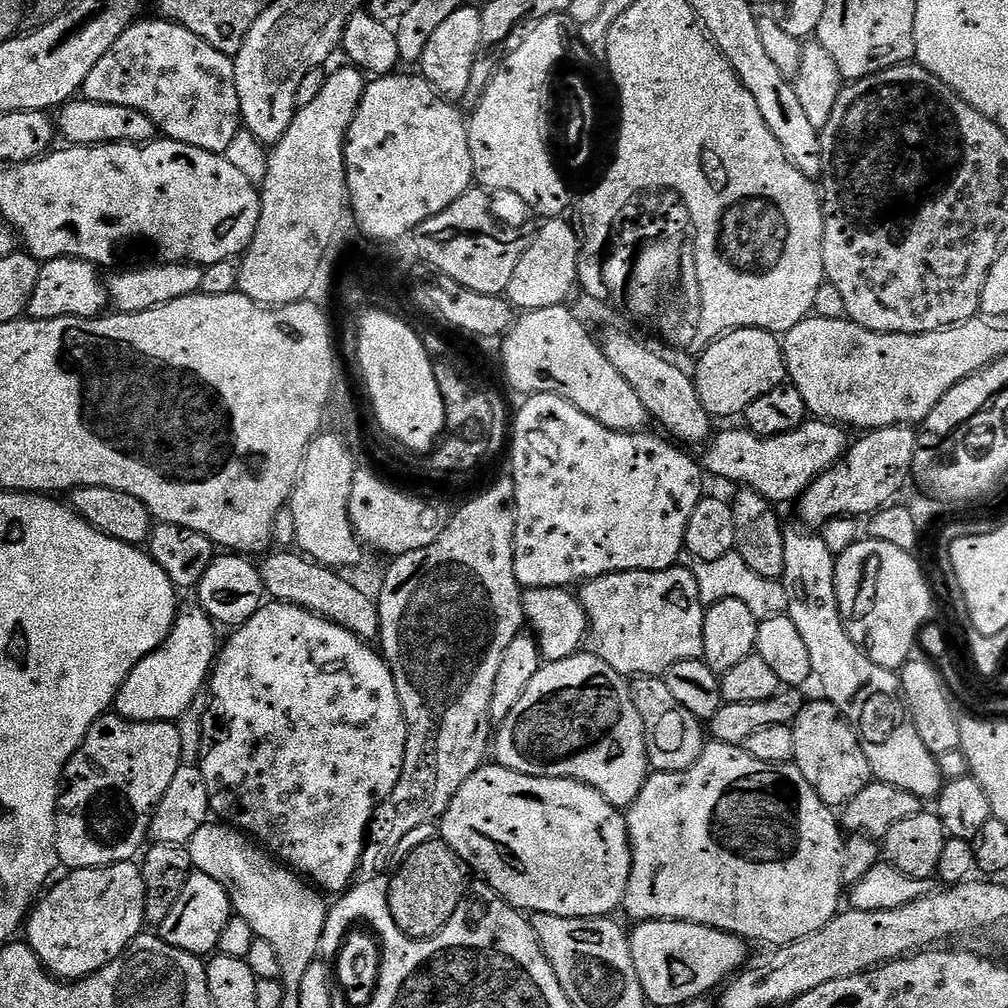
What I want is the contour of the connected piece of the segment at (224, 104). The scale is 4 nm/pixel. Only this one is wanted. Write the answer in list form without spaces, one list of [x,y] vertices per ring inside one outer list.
[[[137,19],[136,23],[128,27],[118,42],[114,42],[114,46],[110,46],[105,56],[86,74],[82,85],[83,99],[92,100],[95,104],[136,110],[150,120],[153,129],[161,137],[177,140],[198,150],[224,154],[242,128],[233,57],[214,50],[210,42],[198,38],[198,34],[172,20],[144,19]]]

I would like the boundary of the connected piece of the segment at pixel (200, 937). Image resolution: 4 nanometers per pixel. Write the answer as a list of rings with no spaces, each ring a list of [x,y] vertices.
[[[197,870],[188,873],[186,882],[174,898],[174,906],[170,906],[170,914],[158,926],[160,939],[170,946],[181,948],[187,952],[197,954],[212,954],[217,951],[216,943],[230,918],[234,915],[231,898],[223,888],[209,874]]]

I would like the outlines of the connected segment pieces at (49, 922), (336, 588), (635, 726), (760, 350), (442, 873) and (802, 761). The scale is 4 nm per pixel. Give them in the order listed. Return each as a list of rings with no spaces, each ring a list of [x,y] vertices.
[[[136,862],[111,864],[101,868],[77,868],[64,875],[68,876],[62,877],[60,881],[57,879],[31,909],[26,920],[26,943],[43,962],[47,972],[51,972],[61,982],[71,982],[94,974],[102,970],[102,966],[114,962],[114,958],[118,958],[128,948],[128,943],[145,931],[146,886],[141,865]]]
[[[275,550],[276,552],[269,551],[267,555],[263,557],[264,561],[259,561],[258,567],[260,569],[260,577],[262,578],[262,582],[264,583],[265,593],[273,601],[279,602],[281,604],[293,604],[294,606],[298,606],[299,608],[305,608],[307,612],[313,612],[316,616],[321,616],[322,618],[326,618],[330,622],[334,622],[338,626],[342,626],[346,630],[350,630],[350,634],[354,634],[358,637],[358,639],[365,642],[372,642],[377,639],[380,635],[380,615],[378,614],[378,606],[376,605],[376,600],[373,597],[368,597],[366,593],[363,592],[360,588],[355,588],[354,585],[351,584],[350,581],[347,580],[347,575],[341,574],[339,571],[333,570],[323,564],[317,564],[315,560],[301,554],[296,550]]]
[[[584,655],[562,658],[562,662],[541,663],[538,674],[530,678],[530,686],[526,686],[522,698],[518,698],[514,710],[510,710],[495,729],[494,760],[522,774],[577,780],[598,790],[615,808],[627,810],[632,807],[634,798],[642,794],[642,786],[650,775],[642,718],[634,707],[629,681],[602,662],[602,658]]]
[[[739,328],[712,341],[701,352],[704,353],[696,364],[694,379],[702,406],[706,406],[714,418],[739,417],[750,402],[758,402],[758,398],[770,394],[770,390],[781,387],[788,374],[784,365],[784,346],[781,337],[774,332]]]
[[[442,838],[435,839],[412,849],[387,881],[387,905],[391,917],[404,936],[412,940],[428,940],[436,936],[468,892],[468,864]]]
[[[809,699],[790,727],[794,734],[792,759],[795,766],[802,770],[802,778],[814,786],[814,794],[818,794],[818,798],[822,798],[829,808],[843,809],[845,804],[862,794],[862,790],[872,783],[874,777],[860,745],[860,735],[830,701]]]

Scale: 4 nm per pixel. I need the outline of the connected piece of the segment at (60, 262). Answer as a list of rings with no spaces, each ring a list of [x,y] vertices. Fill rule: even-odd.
[[[63,256],[57,260],[45,260],[40,264],[40,273],[36,279],[34,290],[28,299],[27,315],[34,320],[53,320],[63,316],[77,316],[83,320],[91,320],[101,315],[100,307],[106,304],[106,288],[100,284],[97,265],[88,263],[87,260],[78,260],[75,256]]]

